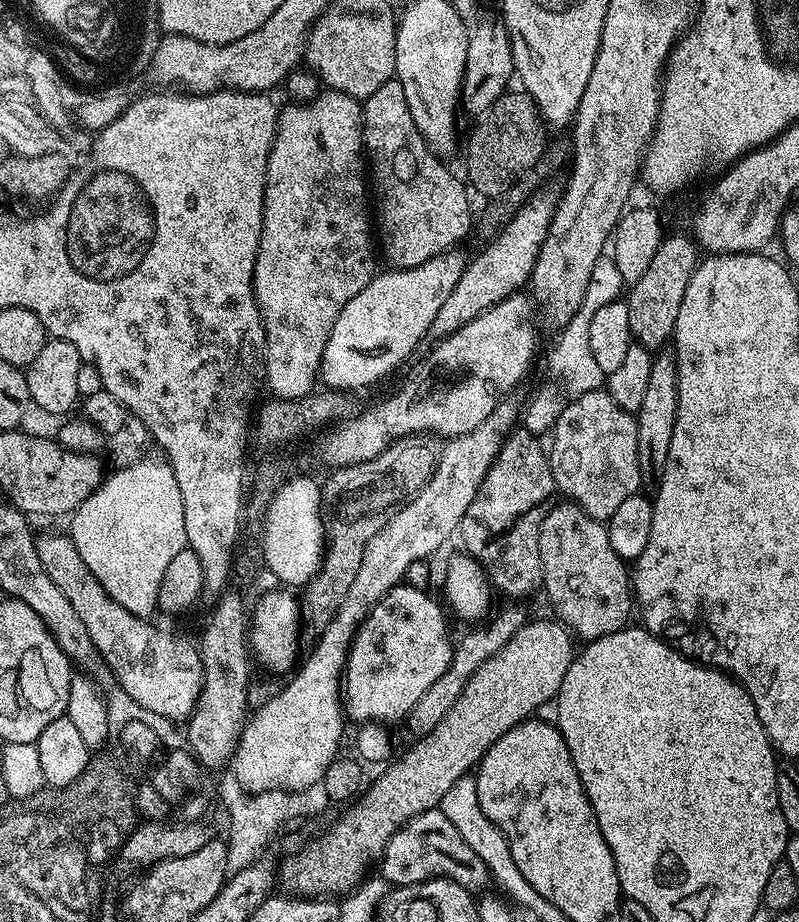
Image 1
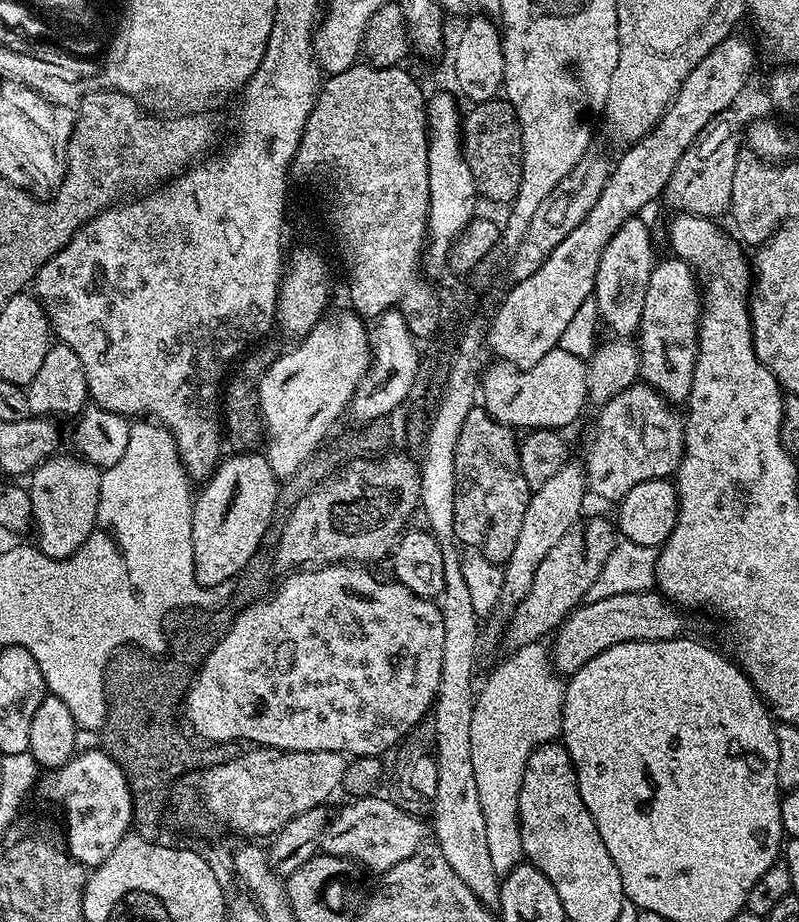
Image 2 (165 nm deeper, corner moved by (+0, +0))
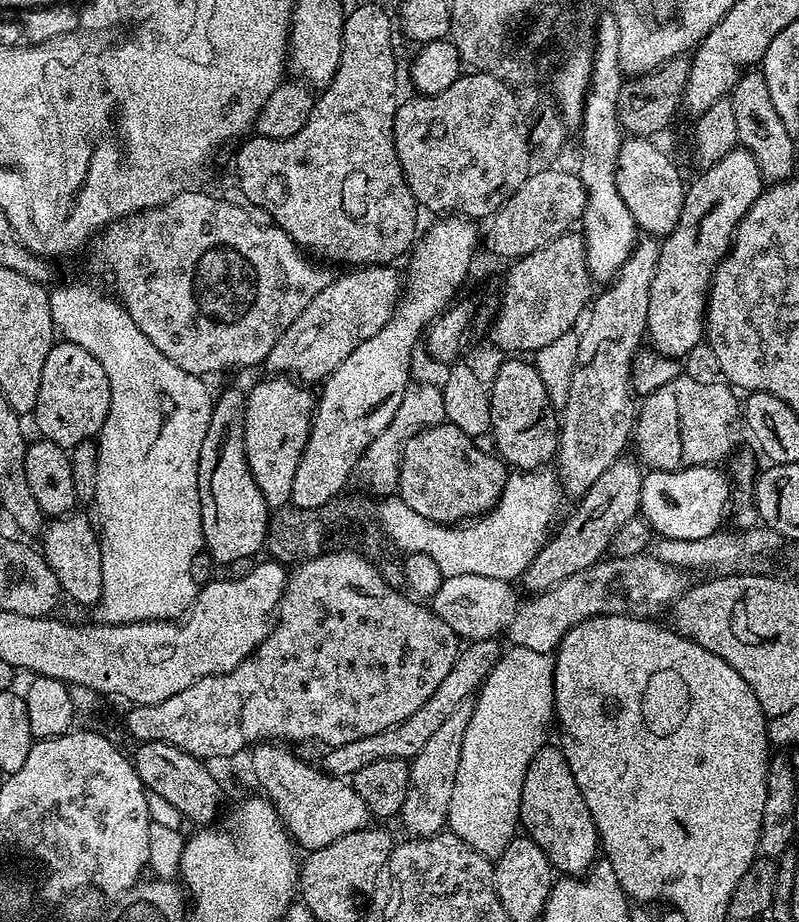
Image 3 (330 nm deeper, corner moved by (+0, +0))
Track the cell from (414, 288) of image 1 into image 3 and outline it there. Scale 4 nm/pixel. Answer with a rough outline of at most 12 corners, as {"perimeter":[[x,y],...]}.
{"perimeter":[[295,379],[247,393],[244,449],[269,509],[292,499],[314,396]]}

